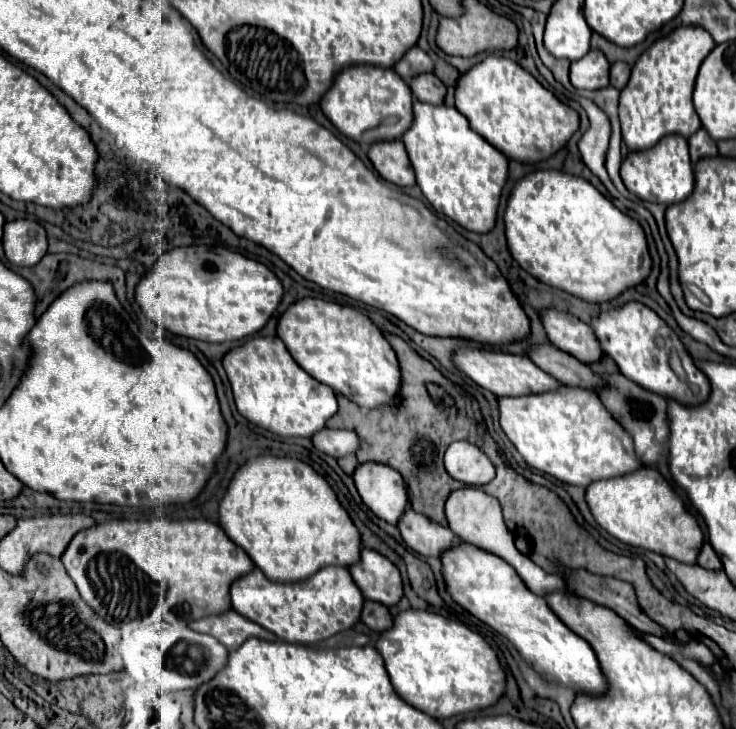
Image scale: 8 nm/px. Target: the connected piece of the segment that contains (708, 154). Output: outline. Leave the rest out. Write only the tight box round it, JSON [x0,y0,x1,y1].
[688,128,718,164]

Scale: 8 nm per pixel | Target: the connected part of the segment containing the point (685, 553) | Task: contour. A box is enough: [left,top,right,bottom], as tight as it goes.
[584,466,702,564]

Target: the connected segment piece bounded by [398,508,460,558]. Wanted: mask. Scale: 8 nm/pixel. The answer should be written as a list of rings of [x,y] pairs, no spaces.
[[[408,508],[402,520],[398,522],[398,530],[404,542],[422,556],[440,558],[446,550],[460,544],[458,536],[454,536],[450,528],[432,522],[430,518],[414,512],[412,508]]]

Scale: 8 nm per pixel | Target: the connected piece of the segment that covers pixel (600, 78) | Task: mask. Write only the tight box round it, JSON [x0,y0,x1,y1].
[570,50,610,90]

